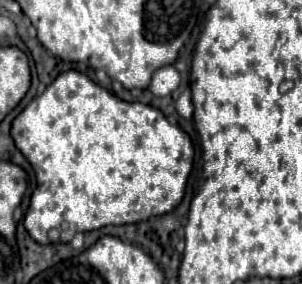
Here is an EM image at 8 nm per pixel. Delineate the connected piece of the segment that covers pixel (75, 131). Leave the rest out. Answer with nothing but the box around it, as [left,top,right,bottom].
[11,70,193,244]

